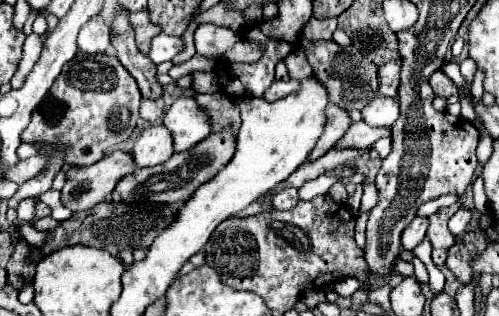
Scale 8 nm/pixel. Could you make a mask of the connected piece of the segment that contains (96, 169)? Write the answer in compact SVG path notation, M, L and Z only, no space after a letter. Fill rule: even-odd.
M115 150L111 154L107 154L105 158L101 158L99 162L91 164L91 166L75 166L67 170L67 182L61 190L61 200L63 204L71 210L71 212L83 212L93 208L95 204L111 198L113 188L117 186L117 182L121 178L125 178L127 174L131 174L135 170L135 160L131 156L131 152L123 152L123 150Z

